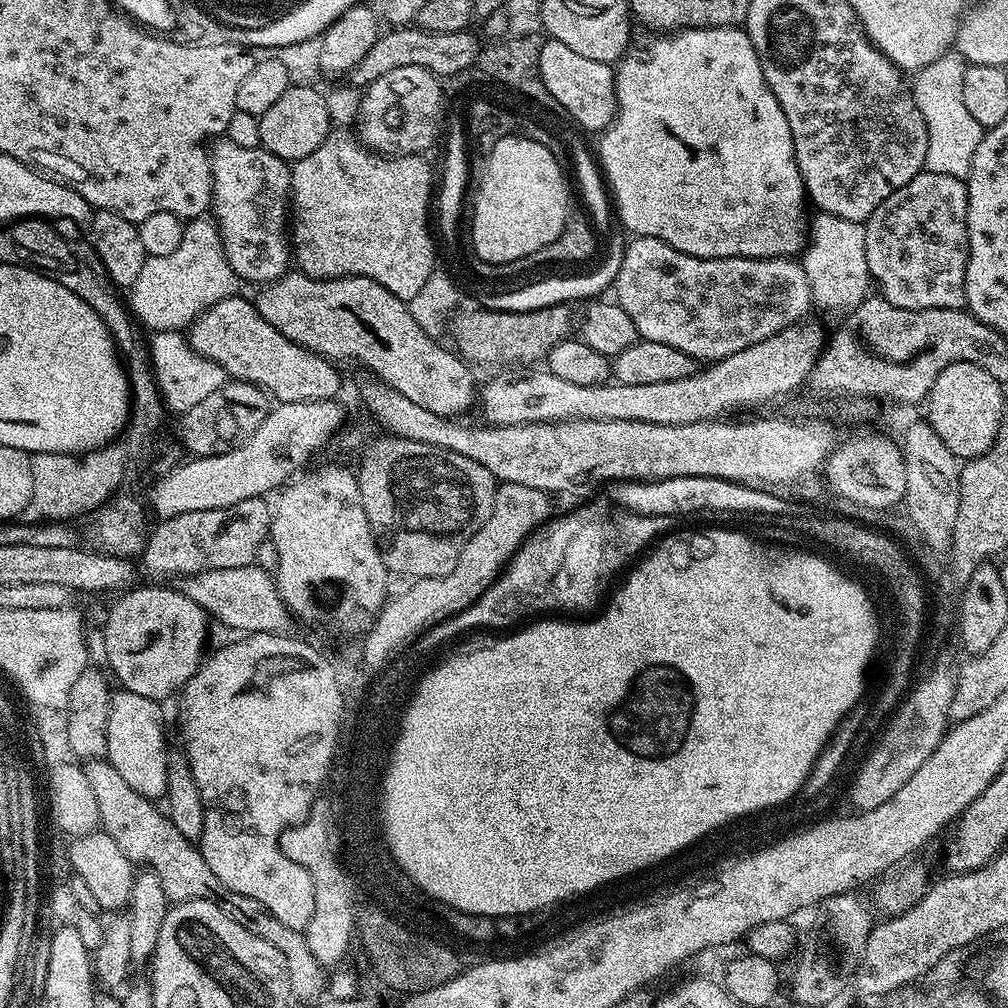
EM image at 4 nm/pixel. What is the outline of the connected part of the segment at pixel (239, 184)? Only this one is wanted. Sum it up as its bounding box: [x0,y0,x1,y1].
[210,138,294,286]

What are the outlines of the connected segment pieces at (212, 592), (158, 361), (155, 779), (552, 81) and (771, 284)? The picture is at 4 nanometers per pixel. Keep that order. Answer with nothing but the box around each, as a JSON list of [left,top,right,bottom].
[[179,564,290,634],[149,331,228,414],[106,691,170,802],[538,38,616,133],[614,236,814,362]]

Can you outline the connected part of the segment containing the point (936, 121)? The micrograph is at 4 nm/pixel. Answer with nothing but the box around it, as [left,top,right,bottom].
[910,50,986,177]

